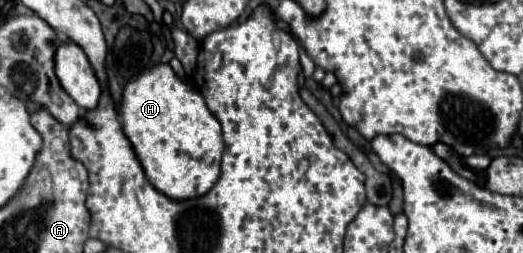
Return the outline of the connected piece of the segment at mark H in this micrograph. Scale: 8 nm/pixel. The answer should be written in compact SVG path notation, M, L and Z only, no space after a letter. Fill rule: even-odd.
M158 64L144 72L140 78L125 84L119 110L122 130L130 140L136 158L140 160L146 180L170 200L192 200L204 196L220 178L220 160L224 152L224 140L220 122L208 110L204 98L186 82L182 82L168 64Z

